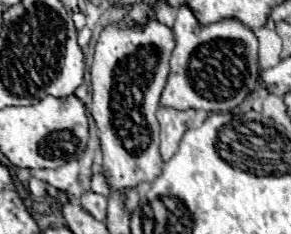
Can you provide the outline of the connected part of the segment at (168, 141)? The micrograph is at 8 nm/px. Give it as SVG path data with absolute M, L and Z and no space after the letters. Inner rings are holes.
M159 107L157 111L157 121L161 125L161 157L167 161L175 155L179 141L187 129L187 114L195 111L188 109L179 111L171 107Z

